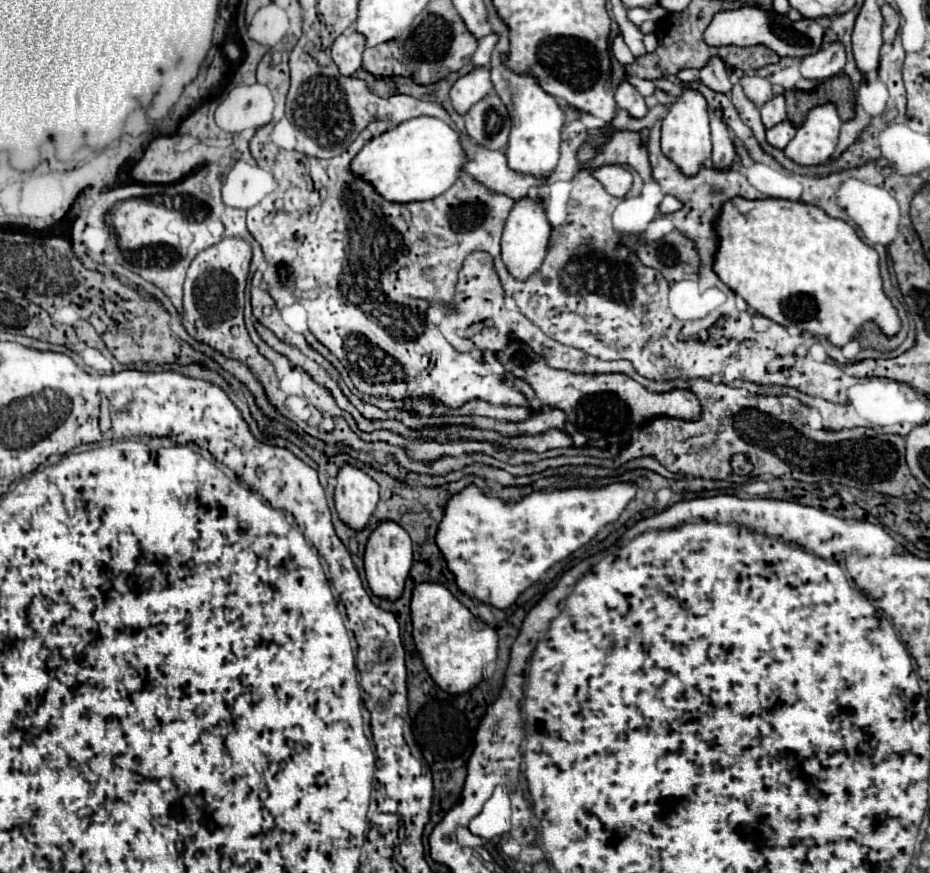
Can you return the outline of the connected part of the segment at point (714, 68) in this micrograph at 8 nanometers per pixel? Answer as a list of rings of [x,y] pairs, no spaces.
[[[711,57],[703,69],[699,69],[699,79],[713,91],[727,93],[731,91],[731,81],[729,81],[729,69],[721,57]]]

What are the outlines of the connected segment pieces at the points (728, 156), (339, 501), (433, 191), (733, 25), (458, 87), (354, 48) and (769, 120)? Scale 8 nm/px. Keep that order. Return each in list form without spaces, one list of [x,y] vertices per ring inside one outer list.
[[[717,107],[711,113],[711,141],[713,141],[713,161],[719,169],[731,169],[735,159],[735,145],[727,123],[723,119],[723,109]]]
[[[343,465],[337,473],[335,509],[351,529],[361,531],[379,501],[379,485],[363,469]]]
[[[415,117],[373,137],[353,159],[355,175],[367,179],[387,201],[425,201],[447,191],[467,163],[465,147],[455,129],[435,117]]]
[[[747,5],[739,9],[719,11],[711,19],[709,27],[703,33],[703,39],[707,45],[721,47],[721,45],[765,45],[773,49],[779,57],[805,57],[821,49],[823,43],[823,27],[813,19],[801,19],[801,21],[789,21],[789,17],[779,15],[773,9],[763,9],[759,5]]]
[[[475,67],[473,71],[469,71],[467,75],[463,75],[455,81],[449,97],[451,97],[455,111],[459,115],[463,115],[463,113],[467,113],[467,109],[473,103],[483,99],[491,91],[493,91],[493,83],[491,83],[491,77],[489,77],[489,69]]]
[[[349,31],[339,35],[339,39],[335,39],[331,53],[333,53],[333,61],[337,63],[343,75],[353,75],[361,67],[365,43],[367,39],[363,39],[359,31]]]
[[[775,95],[773,99],[769,99],[763,107],[761,107],[761,119],[763,125],[769,129],[773,125],[777,125],[779,121],[787,119],[787,111],[785,111],[785,97],[783,95]]]

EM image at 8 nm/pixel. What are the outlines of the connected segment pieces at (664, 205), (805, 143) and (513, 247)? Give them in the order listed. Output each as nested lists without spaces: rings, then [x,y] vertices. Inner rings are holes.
[[[665,195],[665,199],[663,199],[661,205],[659,205],[659,209],[661,209],[663,215],[675,213],[675,211],[679,211],[681,207],[683,207],[683,203],[681,203],[681,201],[675,201],[675,197],[671,197],[671,195]]]
[[[831,103],[811,107],[811,115],[807,115],[803,127],[797,129],[797,135],[785,147],[785,155],[799,165],[825,163],[837,147],[839,127],[841,119]]]
[[[539,197],[531,199],[519,199],[509,217],[507,217],[507,223],[505,223],[505,229],[503,229],[503,239],[501,239],[501,257],[503,257],[503,263],[507,265],[509,273],[515,277],[515,279],[527,279],[529,275],[533,275],[545,255],[547,255],[547,249],[549,249],[549,239],[551,239],[551,223],[547,219],[547,213],[545,213],[545,207],[543,207],[543,201]]]

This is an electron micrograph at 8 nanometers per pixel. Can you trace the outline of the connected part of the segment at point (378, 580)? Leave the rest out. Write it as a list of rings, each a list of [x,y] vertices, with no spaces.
[[[379,521],[367,539],[365,555],[363,555],[369,589],[377,597],[387,597],[387,599],[401,597],[403,587],[405,587],[405,579],[411,569],[411,561],[413,561],[413,551],[411,551],[411,539],[409,539],[407,531],[403,531],[403,527],[399,527],[397,523]]]

